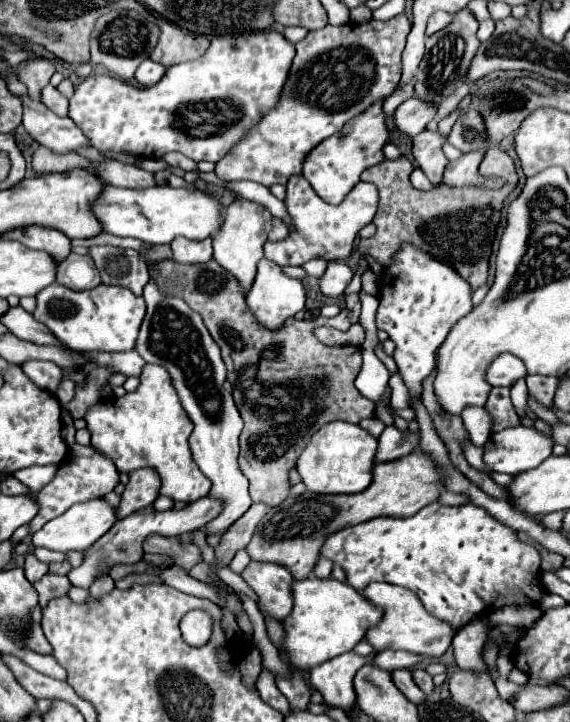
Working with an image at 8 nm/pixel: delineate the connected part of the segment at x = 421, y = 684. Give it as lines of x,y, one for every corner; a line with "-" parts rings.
415,669
413,671
413,679
417,683
419,689
423,689
427,695
433,691
433,681
431,681
431,675
425,671
425,669

